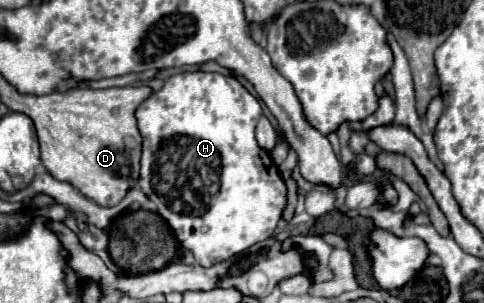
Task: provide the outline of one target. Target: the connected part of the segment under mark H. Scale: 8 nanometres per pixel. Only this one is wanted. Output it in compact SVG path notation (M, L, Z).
M180 72L174 74L166 80L164 88L160 92L154 92L140 108L136 110L136 120L140 134L144 138L144 148L142 148L142 168L140 168L140 182L138 186L142 192L158 206L158 214L170 224L176 240L180 242L182 248L190 250L196 258L196 262L204 268L218 264L220 260L230 260L232 256L248 250L250 246L270 238L276 230L278 220L282 218L282 212L286 208L286 184L278 172L278 166L272 162L269 152L262 150L254 138L254 128L258 124L258 118L262 116L262 104L258 98L254 98L234 76L224 76L224 74L210 74L210 72Z

